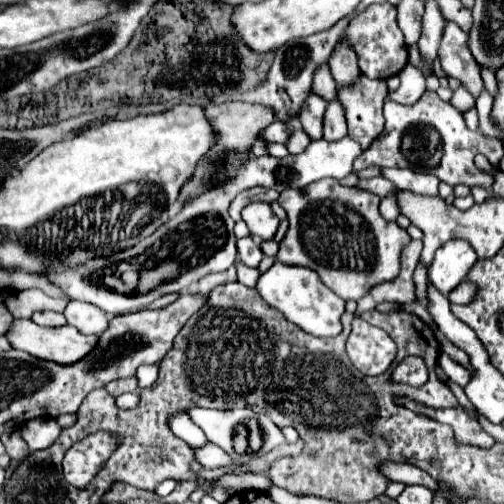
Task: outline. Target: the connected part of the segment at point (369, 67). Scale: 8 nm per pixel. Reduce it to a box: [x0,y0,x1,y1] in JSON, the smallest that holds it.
[345,2,409,80]

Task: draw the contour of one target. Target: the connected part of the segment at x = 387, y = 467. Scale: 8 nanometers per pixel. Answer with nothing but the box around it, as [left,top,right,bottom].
[379,462,437,492]

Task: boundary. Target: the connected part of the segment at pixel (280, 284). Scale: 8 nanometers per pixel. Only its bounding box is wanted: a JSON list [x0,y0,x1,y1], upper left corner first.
[257,262,345,338]

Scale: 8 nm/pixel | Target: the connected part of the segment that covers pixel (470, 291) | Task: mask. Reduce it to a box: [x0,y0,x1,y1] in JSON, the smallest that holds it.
[448,280,477,305]

